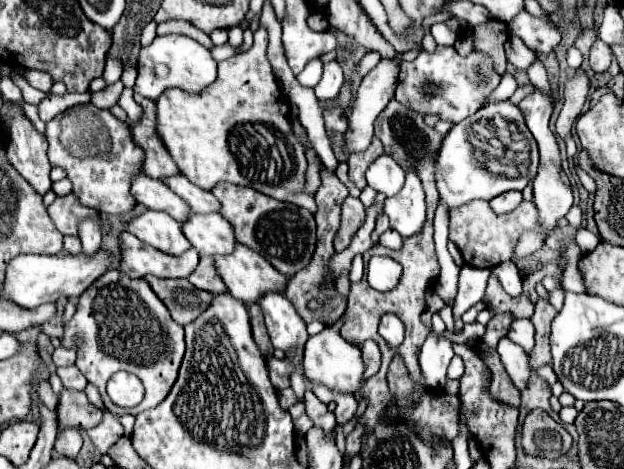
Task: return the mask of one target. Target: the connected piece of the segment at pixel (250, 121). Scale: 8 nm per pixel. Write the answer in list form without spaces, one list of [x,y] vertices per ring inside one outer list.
[[[264,26],[256,30],[254,46],[218,64],[218,78],[202,94],[188,94],[180,88],[168,88],[156,100],[156,134],[174,158],[180,172],[190,178],[196,186],[212,190],[214,184],[226,180],[232,184],[250,186],[266,196],[294,202],[306,208],[310,214],[316,212],[314,196],[304,194],[304,146],[296,140],[290,130],[290,106],[280,92],[280,84],[266,60],[268,32]]]

